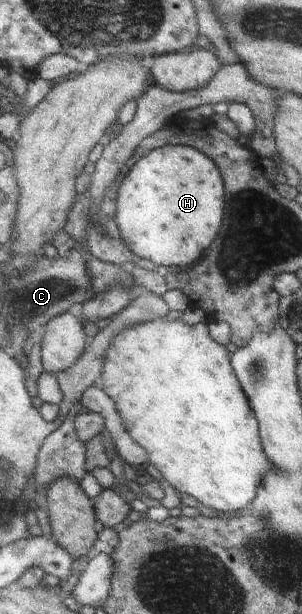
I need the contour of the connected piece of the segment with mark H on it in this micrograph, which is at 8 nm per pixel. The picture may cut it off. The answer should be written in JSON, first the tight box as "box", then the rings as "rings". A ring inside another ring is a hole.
{"box":[115,144,224,267],"rings":[[[167,144],[150,151],[127,172],[115,199],[116,223],[127,249],[134,256],[167,267],[188,267],[197,263],[211,246],[223,223],[224,182],[211,157],[191,146]]]}

